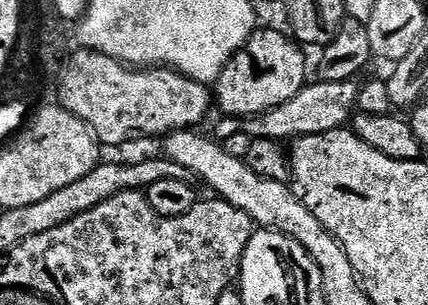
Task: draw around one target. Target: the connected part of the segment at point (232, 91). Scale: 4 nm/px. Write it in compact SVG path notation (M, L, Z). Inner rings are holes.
M256 27L249 39L244 42L243 48L237 50L237 54L233 54L233 58L221 70L218 80L213 85L213 100L223 114L231 118L261 115L281 106L282 103L289 102L308 83L304 49L286 31L283 32L278 32L275 28Z

